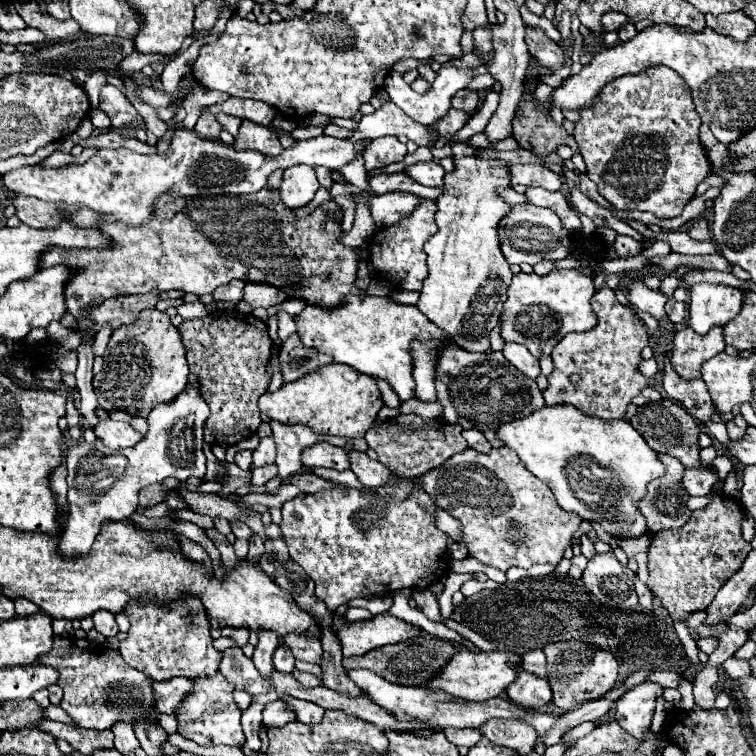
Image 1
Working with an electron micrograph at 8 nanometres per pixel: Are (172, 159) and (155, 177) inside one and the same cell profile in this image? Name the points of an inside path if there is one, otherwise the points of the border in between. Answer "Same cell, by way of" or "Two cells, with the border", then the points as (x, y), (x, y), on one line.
Same cell, by way of (163, 167)

